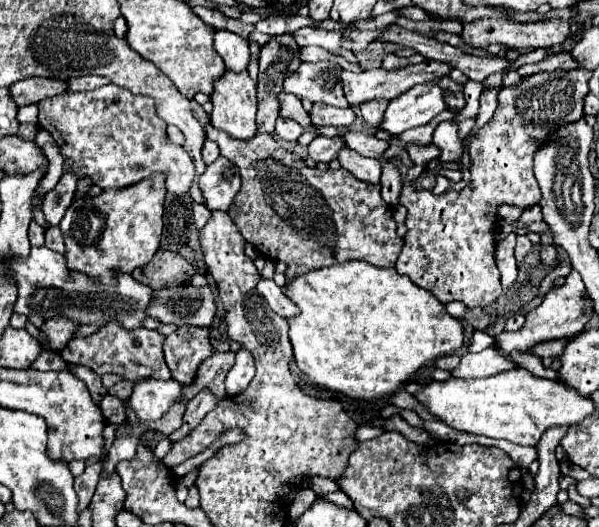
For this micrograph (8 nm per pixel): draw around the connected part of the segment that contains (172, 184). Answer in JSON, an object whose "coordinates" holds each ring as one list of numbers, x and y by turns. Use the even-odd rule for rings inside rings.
{"coordinates":[[110,83,94,91,66,93,54,99,44,99,38,103,38,121,40,127,56,139,60,155,64,157,64,173,74,173,78,179,88,177,100,189,122,189,152,173,166,173,166,189,172,195,186,195,192,185,194,163,180,145,174,145,170,139,166,139,166,123,158,119,154,99,150,97,132,95,126,89]]}

